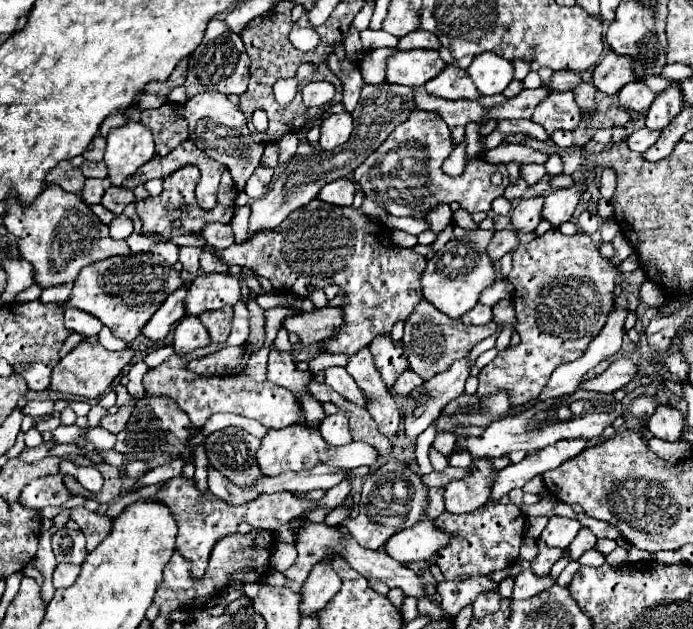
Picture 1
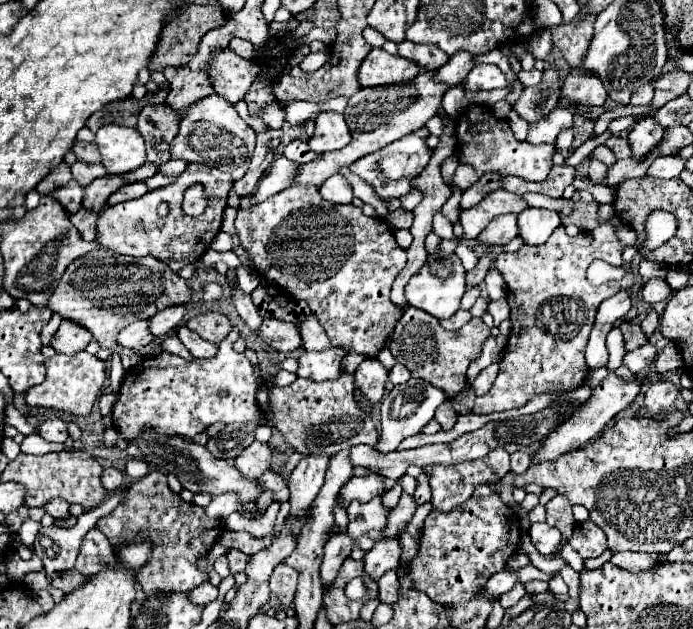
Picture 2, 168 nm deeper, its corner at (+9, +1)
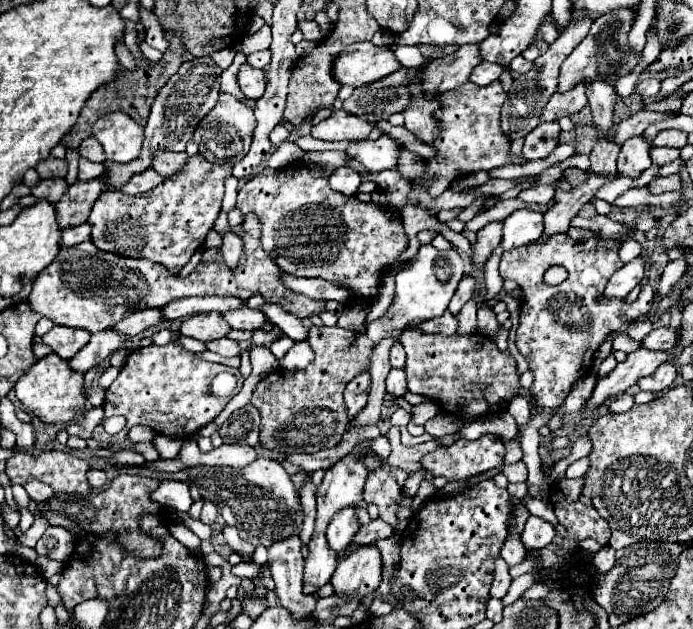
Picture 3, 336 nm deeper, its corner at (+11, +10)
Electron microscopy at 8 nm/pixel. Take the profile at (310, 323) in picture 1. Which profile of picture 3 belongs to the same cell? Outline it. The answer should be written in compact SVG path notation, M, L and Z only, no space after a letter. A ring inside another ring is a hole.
M248 307L224 311L222 317L224 317L224 321L226 321L232 329L244 329L244 331L254 331L254 329L262 327L264 321L266 321L264 313L252 311L252 309L248 309Z

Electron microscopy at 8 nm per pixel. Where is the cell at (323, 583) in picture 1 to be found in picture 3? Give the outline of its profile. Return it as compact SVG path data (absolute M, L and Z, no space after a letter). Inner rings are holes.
M350 505L346 509L340 509L328 525L328 533L326 533L328 545L334 551L344 551L350 545L350 541L358 529L360 529L360 523L356 517L356 507Z

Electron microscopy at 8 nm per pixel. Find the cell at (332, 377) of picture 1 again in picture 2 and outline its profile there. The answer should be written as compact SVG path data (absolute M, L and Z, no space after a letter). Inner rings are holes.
M322 350L322 352L304 352L298 358L298 376L308 378L314 382L324 382L324 380L336 380L342 376L340 360L344 358L342 350Z

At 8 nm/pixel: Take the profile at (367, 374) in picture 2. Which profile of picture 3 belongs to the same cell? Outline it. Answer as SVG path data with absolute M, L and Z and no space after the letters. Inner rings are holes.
M360 373L360 377L354 377L354 381L350 381L346 385L344 401L346 401L346 407L348 407L348 423L354 421L354 417L368 403L368 389L370 389L368 373Z

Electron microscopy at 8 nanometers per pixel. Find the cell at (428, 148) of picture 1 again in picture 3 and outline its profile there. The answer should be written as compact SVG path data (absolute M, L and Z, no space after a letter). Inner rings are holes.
M382 135L376 141L358 141L352 143L346 153L360 161L366 169L372 173L378 173L382 169L396 169L398 159L398 143L392 141L388 135Z

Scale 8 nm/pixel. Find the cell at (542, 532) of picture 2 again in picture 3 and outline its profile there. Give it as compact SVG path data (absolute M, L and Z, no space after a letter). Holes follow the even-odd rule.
M530 515L530 519L526 521L526 527L524 527L520 539L526 545L526 549L542 549L542 547L552 543L554 527L548 521Z

